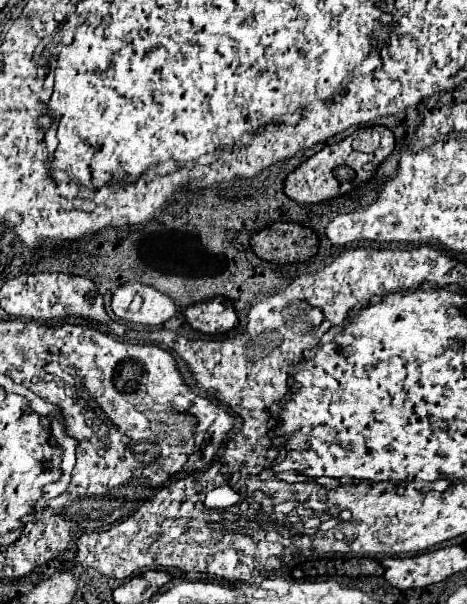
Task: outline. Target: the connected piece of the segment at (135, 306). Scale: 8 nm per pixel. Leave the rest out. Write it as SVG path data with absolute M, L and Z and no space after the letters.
M128 282L114 292L112 310L122 320L144 326L160 326L176 314L176 304L152 286Z

